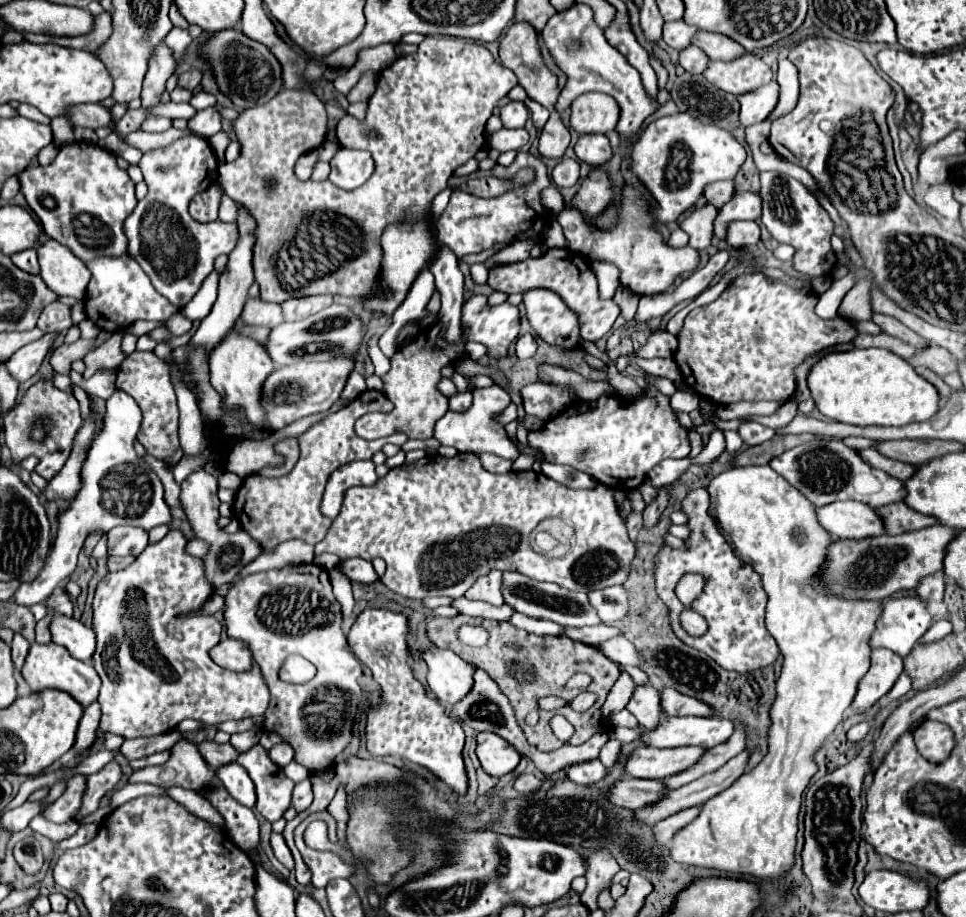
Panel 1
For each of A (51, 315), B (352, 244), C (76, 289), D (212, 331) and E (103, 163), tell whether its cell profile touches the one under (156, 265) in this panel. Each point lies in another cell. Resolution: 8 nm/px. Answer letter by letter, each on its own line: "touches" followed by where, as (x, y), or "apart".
A: apart
B: touches (217, 171)
C: apart
D: touches (237, 237)
E: touches (123, 227)

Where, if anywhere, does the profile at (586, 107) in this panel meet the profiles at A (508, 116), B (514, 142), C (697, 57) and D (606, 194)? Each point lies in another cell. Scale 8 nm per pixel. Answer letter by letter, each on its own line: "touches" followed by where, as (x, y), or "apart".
A: apart
B: apart
C: apart
D: apart

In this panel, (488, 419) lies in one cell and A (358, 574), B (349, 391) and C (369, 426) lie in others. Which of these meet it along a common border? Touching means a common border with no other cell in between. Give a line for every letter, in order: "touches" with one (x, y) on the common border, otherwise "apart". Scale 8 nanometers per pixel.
A: apart
B: apart
C: touches (436, 422)

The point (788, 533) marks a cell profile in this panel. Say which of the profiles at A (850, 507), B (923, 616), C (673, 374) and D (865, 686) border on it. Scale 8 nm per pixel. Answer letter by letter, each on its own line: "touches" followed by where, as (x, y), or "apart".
A: touches (822, 526)
B: touches (874, 626)
C: apart
D: touches (862, 676)

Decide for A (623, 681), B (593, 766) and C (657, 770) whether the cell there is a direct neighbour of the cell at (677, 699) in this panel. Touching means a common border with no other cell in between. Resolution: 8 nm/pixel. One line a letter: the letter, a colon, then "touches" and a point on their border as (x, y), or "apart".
A: apart
B: apart
C: apart

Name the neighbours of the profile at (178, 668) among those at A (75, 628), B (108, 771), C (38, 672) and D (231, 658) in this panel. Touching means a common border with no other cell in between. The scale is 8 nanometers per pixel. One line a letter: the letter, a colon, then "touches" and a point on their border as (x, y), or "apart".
A: touches (96, 643)
B: apart
C: touches (98, 677)
D: touches (223, 667)

